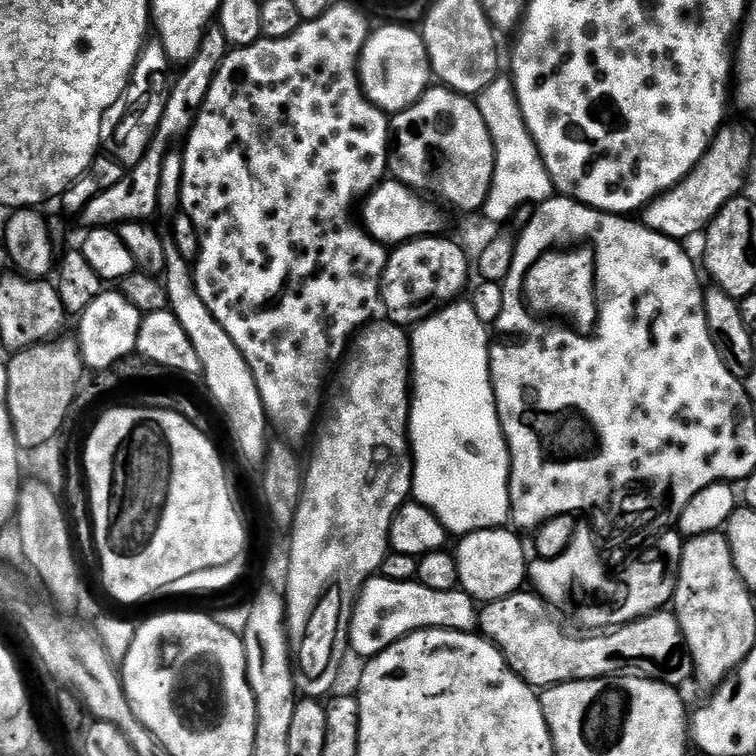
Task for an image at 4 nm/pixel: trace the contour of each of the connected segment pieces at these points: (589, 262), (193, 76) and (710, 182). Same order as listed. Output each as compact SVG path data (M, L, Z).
M582 238L582 246L574 244L550 244L538 256L534 266L526 273L524 284L524 304L532 308L560 308L564 313L577 312L575 323L580 326L591 326L594 323L594 306L592 306L592 286L590 276L598 268L598 252L596 244L586 248L586 238Z
M209 26L204 32L198 54L189 64L183 65L181 72L184 73L177 80L175 77L171 85L166 110L162 110L162 118L154 130L150 146L146 154L142 154L142 162L138 162L138 166L127 169L122 182L114 182L110 190L102 190L102 194L90 198L90 202L84 207L82 219L85 220L88 228L116 228L134 220L148 222L153 219L152 215L157 215L158 185L162 174L162 162L166 162L166 154L173 151L192 131L196 115L206 102L206 94L214 82L217 70L228 57L229 51L230 46L226 42L226 34L222 34L219 26Z
M742 129L717 132L708 145L708 152L696 163L696 168L672 188L660 193L643 209L642 223L658 234L681 242L687 241L687 236L692 236L695 232L703 233L718 210L728 200L741 195L743 188L740 187L744 184L744 175L748 172L751 160L752 140Z

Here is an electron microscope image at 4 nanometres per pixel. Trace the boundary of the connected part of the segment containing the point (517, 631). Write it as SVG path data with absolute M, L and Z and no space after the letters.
M521 590L501 600L487 601L478 612L478 628L484 639L500 649L509 666L532 688L543 690L568 680L593 680L621 674L645 676L647 680L661 680L673 686L680 686L683 680L693 679L692 665L686 659L684 635L671 611L653 612L651 616L643 616L641 620L619 625L603 634L588 634L585 640L564 636L563 630L552 621L551 614L549 605L532 590Z

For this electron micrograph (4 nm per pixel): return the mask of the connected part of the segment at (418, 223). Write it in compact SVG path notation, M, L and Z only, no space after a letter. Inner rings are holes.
M395 178L385 179L377 184L363 201L363 227L369 236L385 246L399 246L409 240L422 240L426 236L439 237L443 233L440 231L444 228L445 209L439 203L436 205L431 202L436 203L425 198L415 188L409 188L407 184L401 184Z

